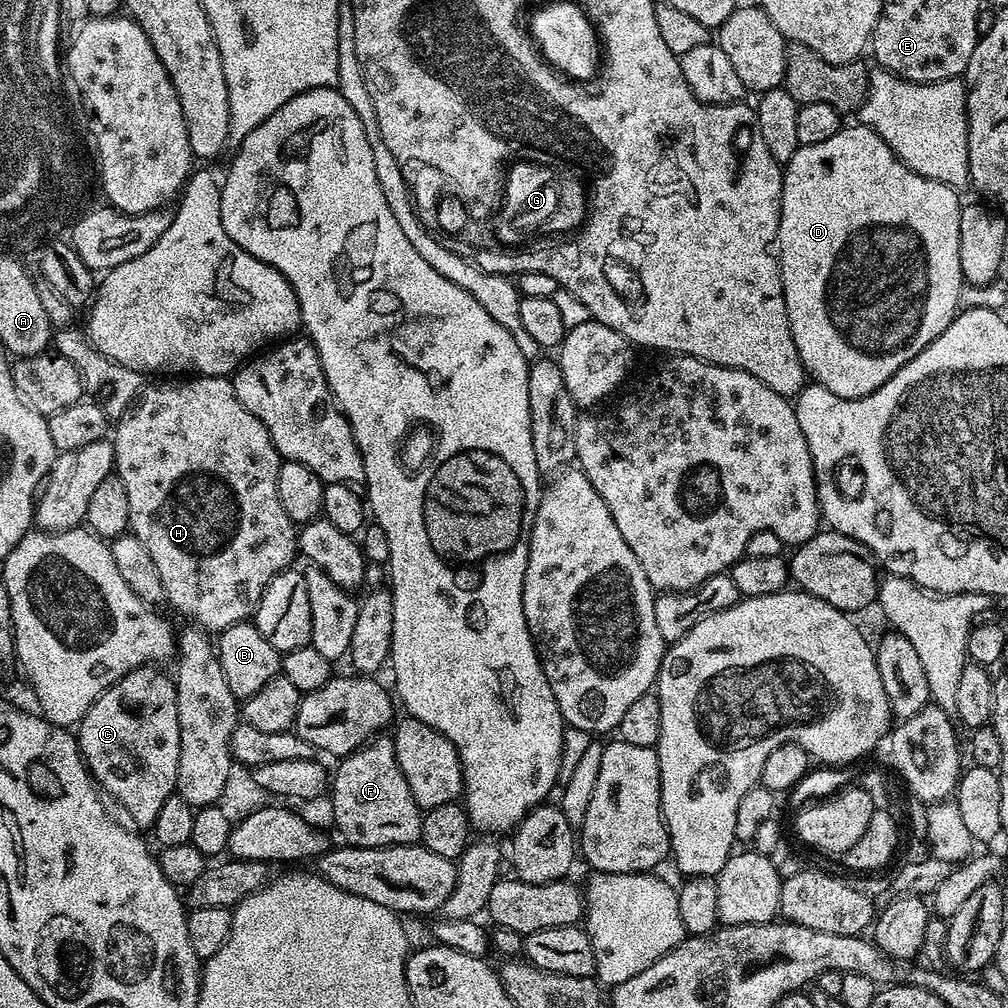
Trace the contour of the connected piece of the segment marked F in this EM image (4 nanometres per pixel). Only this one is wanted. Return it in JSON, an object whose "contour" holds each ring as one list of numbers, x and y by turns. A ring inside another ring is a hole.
{"contour":[[391,735,373,736,367,744,357,752,343,757,340,764,330,776,330,797,332,796,332,820,338,831,344,835,343,843,353,848,381,848,395,844,415,844,420,839,424,817,418,802,414,802,414,794,410,794,410,786,406,786,406,778,398,766,398,758,394,754,394,742]]}

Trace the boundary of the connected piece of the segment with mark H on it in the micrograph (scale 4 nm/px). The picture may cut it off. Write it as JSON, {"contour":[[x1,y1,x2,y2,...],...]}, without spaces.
{"contour":[[196,374,191,378,172,378,169,380,172,380,169,384,152,384,149,388,148,385,141,387,140,393,136,396,136,401,115,421,114,439,112,440,112,449,116,455,114,472,126,486,126,498,130,498,130,518,128,519,128,526,131,535,137,536,142,542,142,546,146,546,146,550,150,550,150,558,154,558,154,566,158,566,158,575,162,577,162,586,166,590,167,603,169,605,173,604,173,606,188,619,185,621,199,626,209,633,219,634,225,632,230,626,245,623,245,621,255,613,258,602,262,598,268,583,272,581,277,574,284,571,284,569,293,567,294,561,292,561,292,559,297,559,298,556,298,526,290,518,290,514,286,514,286,509,282,506,282,498,278,498,278,470,282,463,281,454,274,446,274,442,270,438,266,426,262,426,262,422,258,418,254,418,254,414,250,414,250,410,246,410,246,406,242,406,242,402,238,402,238,398,234,394,234,386,232,385,231,379,222,376,202,376]]}

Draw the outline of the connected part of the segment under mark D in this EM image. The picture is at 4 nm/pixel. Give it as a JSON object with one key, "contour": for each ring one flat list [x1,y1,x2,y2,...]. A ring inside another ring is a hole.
{"contour":[[859,122,853,123,853,128,841,127,834,138,826,138,826,142,817,142,814,146,800,146,790,160,783,165,784,185,782,186,782,202,780,203,780,225,776,235,775,247,778,249,780,262,780,277,786,302,786,314,790,322,790,334,794,338,794,346,798,346,798,358,802,358,805,373,815,383,821,384,830,394,838,394,838,398,853,400,868,396,878,386,898,374,910,358,914,358,956,316,959,304,959,294,966,285,959,264,959,216,962,207,961,193,937,180,926,178,914,170,910,170,890,150,890,146,877,134,873,128]]}

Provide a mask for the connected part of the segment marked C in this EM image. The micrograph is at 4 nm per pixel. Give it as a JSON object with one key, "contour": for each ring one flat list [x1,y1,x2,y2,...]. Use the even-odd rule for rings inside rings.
{"contour":[[156,668,130,670,92,703,78,725,80,753,92,779,128,811,137,829,144,828,140,830,151,829,162,802,175,793,178,774,176,686,169,673,167,676]]}

